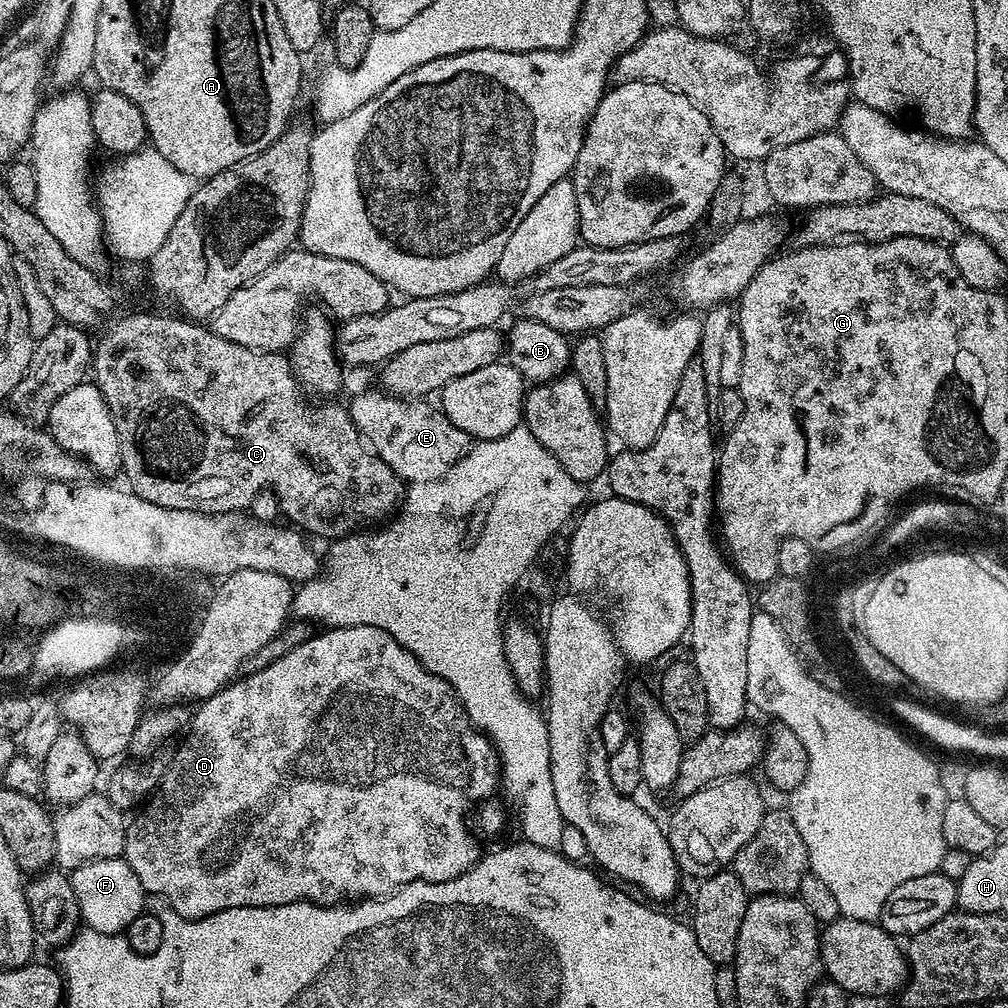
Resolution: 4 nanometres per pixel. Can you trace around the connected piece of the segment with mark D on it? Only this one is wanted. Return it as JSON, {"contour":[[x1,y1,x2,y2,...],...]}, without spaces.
{"contour":[[374,626,320,630,317,636,316,633,309,635,286,655,270,662,270,666,233,679,195,709,184,738,184,745,177,750,172,765,159,777,154,795,139,809,140,817,128,824,128,841,122,858,130,870,138,874,138,882,142,882,145,893,161,896,167,907,188,920,200,920,215,912,242,906,265,908,299,900,336,906,357,898,383,898,419,880,437,884,461,876,474,867,482,855,464,815,471,804,472,808,495,797,496,787,499,789,502,784,500,758,492,741,465,716,453,688,426,671,422,662,386,634,386,630]]}

